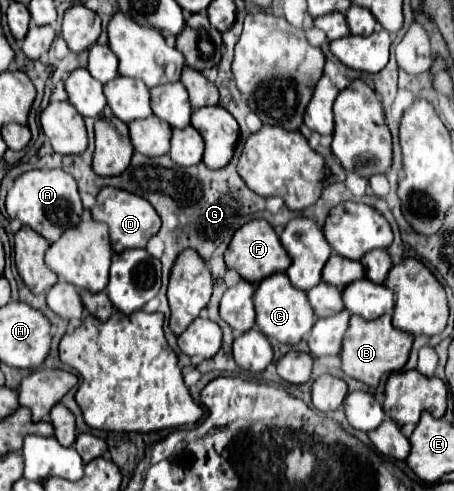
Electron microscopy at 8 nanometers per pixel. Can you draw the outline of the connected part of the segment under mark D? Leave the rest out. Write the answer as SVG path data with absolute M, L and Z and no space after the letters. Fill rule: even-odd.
M105 187L99 191L97 205L91 209L91 213L93 213L95 221L109 225L111 245L113 245L113 251L117 251L117 253L125 251L125 249L133 249L133 247L145 247L147 241L161 227L161 219L157 215L157 211L153 211L151 203L147 203L145 199L141 199L129 191L121 191L115 187Z

